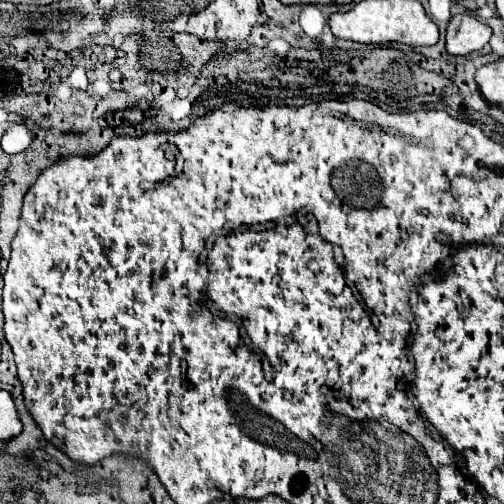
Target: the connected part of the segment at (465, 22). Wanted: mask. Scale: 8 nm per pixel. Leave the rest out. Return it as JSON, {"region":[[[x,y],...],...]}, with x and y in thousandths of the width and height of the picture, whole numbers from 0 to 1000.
{"region":[[[933,28],[897,32],[885,56],[885,103],[893,111],[925,111],[952,103],[972,83],[976,60]]]}

